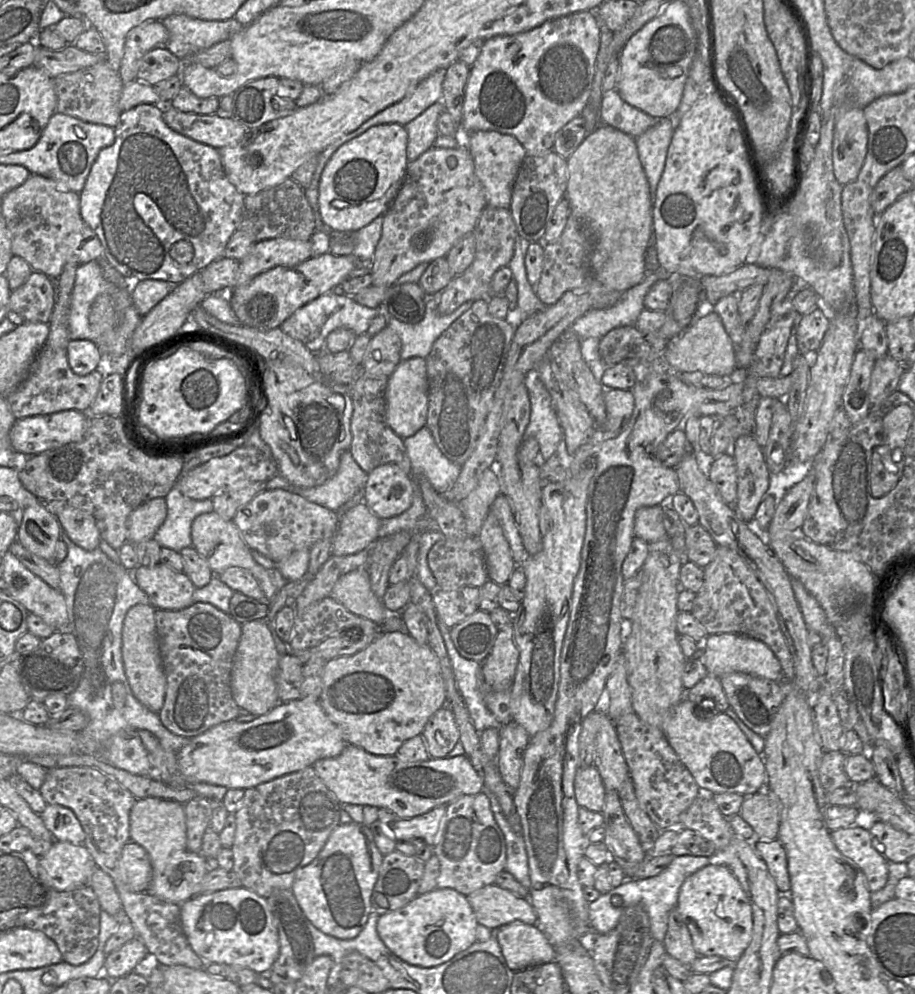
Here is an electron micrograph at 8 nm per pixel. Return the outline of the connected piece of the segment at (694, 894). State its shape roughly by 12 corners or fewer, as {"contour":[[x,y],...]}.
{"contour":[[724,864],[688,876],[677,908],[699,956],[737,961],[750,899]]}

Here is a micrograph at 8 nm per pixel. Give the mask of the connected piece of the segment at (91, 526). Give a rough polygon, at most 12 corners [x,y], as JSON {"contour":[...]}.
{"contour":[[66,504],[45,505],[74,544],[99,547],[90,513]]}

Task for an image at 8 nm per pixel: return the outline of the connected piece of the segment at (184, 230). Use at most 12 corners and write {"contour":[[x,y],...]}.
{"contour":[[161,104],[121,114],[79,193],[131,283],[223,257],[246,196]]}

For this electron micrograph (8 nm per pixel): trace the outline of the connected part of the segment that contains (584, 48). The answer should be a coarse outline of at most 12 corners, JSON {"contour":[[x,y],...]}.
{"contour":[[594,11],[485,40],[461,129],[527,155],[587,105]]}

